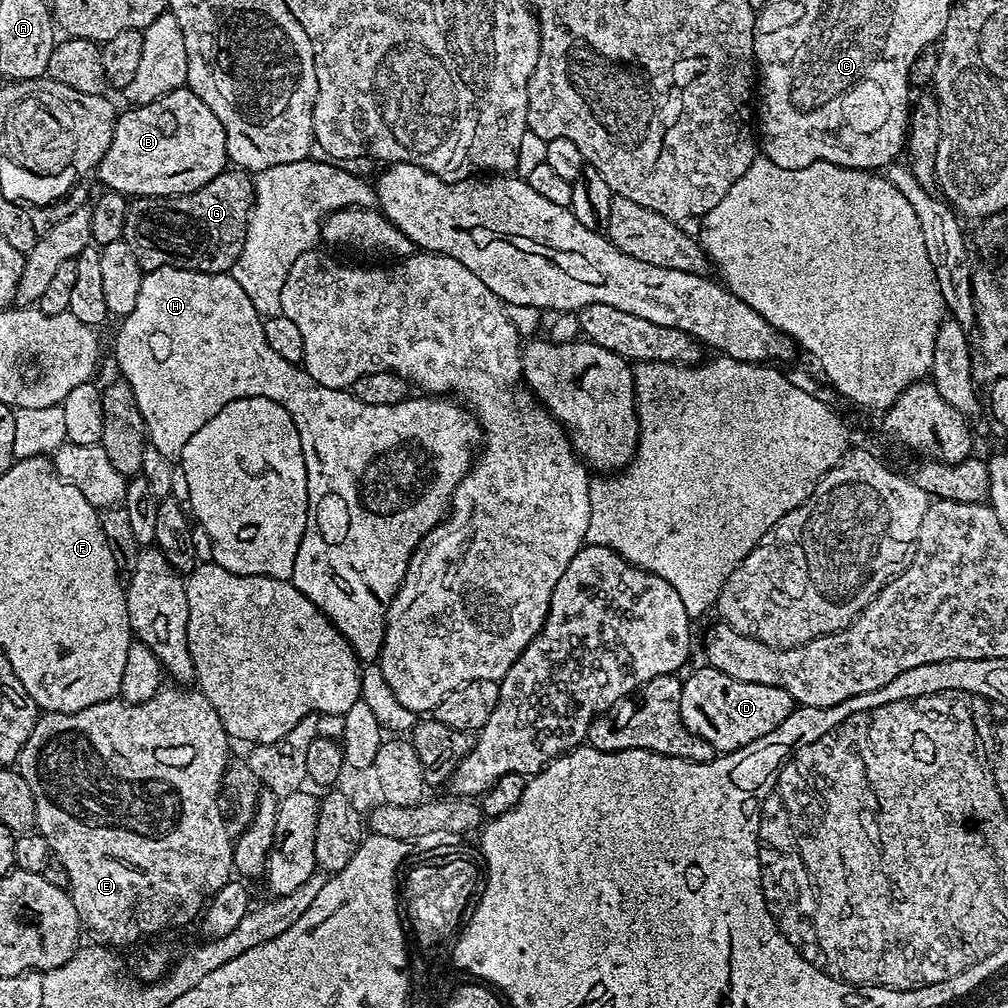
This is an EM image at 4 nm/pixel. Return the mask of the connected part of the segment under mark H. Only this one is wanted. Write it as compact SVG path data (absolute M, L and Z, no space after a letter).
M153 268L145 271L142 290L138 290L138 303L119 324L120 333L116 336L116 364L120 367L119 375L130 386L130 390L134 390L138 410L144 419L147 443L156 447L160 454L169 458L179 457L193 434L202 430L202 426L206 426L206 422L210 422L210 418L214 418L214 414L218 414L222 406L238 398L270 398L270 402L278 402L278 406L282 406L286 414L294 418L294 426L298 426L298 438L302 438L302 454L306 458L308 521L302 546L298 546L298 558L294 558L294 574L290 583L299 592L306 594L306 598L310 598L310 602L318 606L320 613L348 639L357 660L375 661L380 655L380 647L384 641L388 607L404 580L412 552L419 544L424 543L424 536L445 519L450 508L452 491L456 489L458 482L462 482L462 478L474 463L474 448L472 452L471 443L475 438L477 441L478 426L472 414L455 399L433 398L428 394L417 395L417 400L409 398L394 406L370 406L367 402L358 402L358 398L354 398L351 391L344 389L343 392L340 389L343 387L329 386L319 380L312 380L300 364L286 362L286 358L278 358L278 354L270 350L260 312L254 310L254 302L246 298L246 290L242 290L236 279L226 272L185 272L183 268Z

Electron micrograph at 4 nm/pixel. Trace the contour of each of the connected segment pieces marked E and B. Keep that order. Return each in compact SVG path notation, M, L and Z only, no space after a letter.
M180 686L165 687L154 694L148 702L130 705L121 698L98 702L94 706L86 706L86 710L77 712L44 712L34 730L30 730L30 738L26 738L26 746L22 746L22 754L18 761L18 771L22 778L34 790L34 802L38 805L35 831L50 846L52 856L62 862L68 875L67 891L80 915L81 925L93 932L95 939L105 946L121 950L127 944L140 940L143 936L156 936L159 932L172 932L175 928L184 928L192 919L205 911L212 895L227 884L233 875L232 846L233 837L228 837L228 824L220 813L220 800L224 771L230 759L228 744L230 737L222 726L222 718L210 706L210 702L199 690L185 690Z
M187 86L166 94L161 100L138 104L127 110L129 112L121 111L117 115L112 145L100 159L98 177L107 191L121 192L129 198L181 196L206 186L210 178L229 167L226 130L222 130L222 122L218 122L214 110L210 110L210 106L206 106L206 102L202 102L202 98Z

